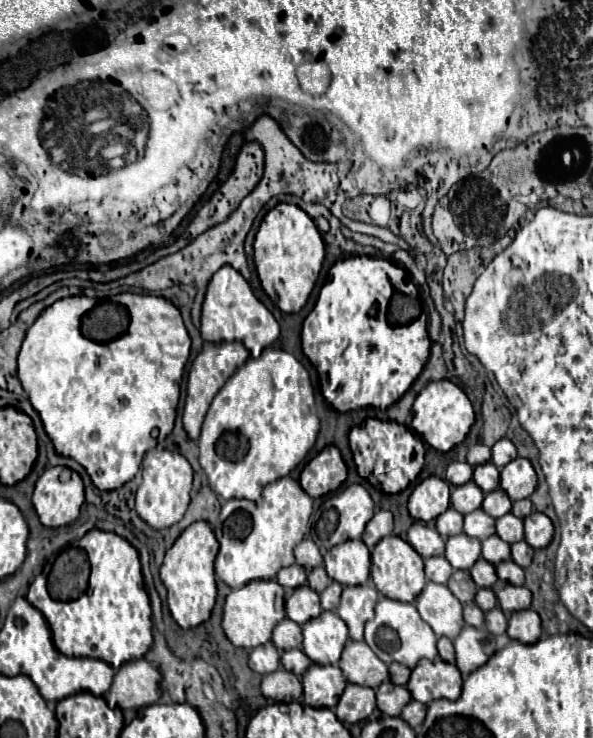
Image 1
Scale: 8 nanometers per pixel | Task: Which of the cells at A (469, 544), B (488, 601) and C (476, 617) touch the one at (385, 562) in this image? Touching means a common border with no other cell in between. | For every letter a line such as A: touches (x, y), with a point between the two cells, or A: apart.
A: apart
B: apart
C: apart

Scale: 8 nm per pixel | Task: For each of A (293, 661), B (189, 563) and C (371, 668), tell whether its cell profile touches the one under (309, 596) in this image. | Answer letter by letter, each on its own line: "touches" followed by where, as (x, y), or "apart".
A: apart
B: apart
C: apart

